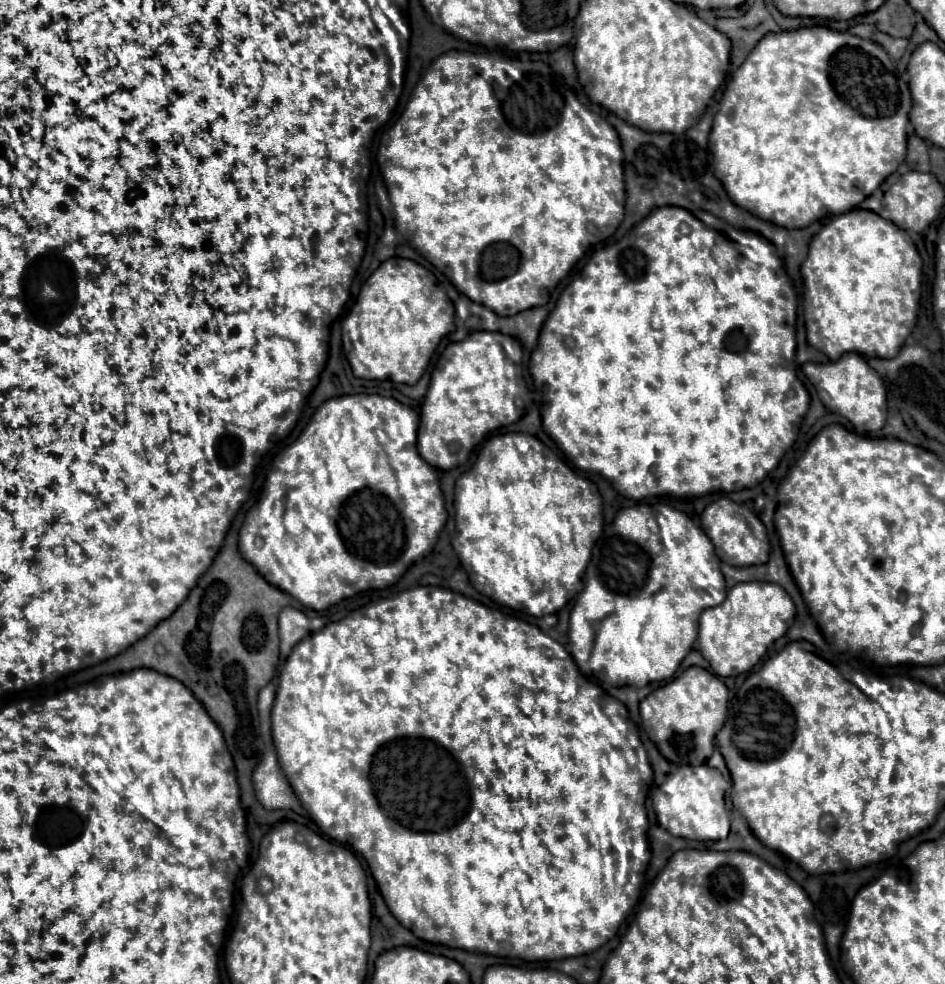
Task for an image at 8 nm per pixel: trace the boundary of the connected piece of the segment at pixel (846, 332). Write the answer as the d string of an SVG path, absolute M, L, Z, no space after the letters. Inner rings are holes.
M853 208L845 214L839 214L827 222L827 226L811 240L809 254L805 262L801 264L801 274L804 282L804 317L807 333L807 342L821 350L831 360L839 360L847 352L857 352L861 356L881 356L881 358L895 358L905 344L905 338L913 332L913 326L917 322L917 308L919 304L919 286L921 286L921 256L917 248L913 246L909 234L905 230L899 230L893 222L881 218L879 214L863 208Z

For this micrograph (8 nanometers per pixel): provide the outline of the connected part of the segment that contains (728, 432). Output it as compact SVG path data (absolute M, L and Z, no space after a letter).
M663 206L663 208L655 208L655 210L653 210L653 212L651 212L651 214L649 214L649 216L647 216L647 218L643 218L643 220L641 220L641 222L639 222L639 224L637 224L637 226L635 226L635 230L633 230L633 232L631 232L631 234L629 234L629 236L625 236L625 238L621 238L621 240L619 240L619 242L613 242L613 244L607 244L607 246L605 246L605 248L601 248L601 250L597 250L597 252L595 252L595 254L593 254L593 256L591 256L591 258L589 258L589 262L587 262L587 264L585 264L585 266L583 266L583 270L581 270L581 274L579 274L579 276L577 276L577 278L575 278L575 280L573 280L573 282L571 282L571 284L569 284L569 286L567 286L567 288L565 288L565 290L563 290L563 292L561 292L561 296L559 296L559 300L557 300L557 306L555 306L555 310L553 310L553 312L551 312L551 314L549 314L549 318L547 318L547 320L545 320L545 324L543 324L543 328L541 328L541 334L539 334L539 346L537 346L537 350L535 350L535 352L533 352L533 356L531 356L531 376L533 376L533 381L534 381L534 385L535 385L535 388L536 388L536 389L537 389L537 390L539 390L539 391L540 391L540 392L542 392L542 393L543 393L543 395L544 395L544 397L543 397L543 398L542 398L542 401L543 401L543 402L544 402L544 403L543 403L543 405L542 405L542 422L543 422L543 427L544 427L544 428L545 428L545 430L546 430L546 431L547 431L547 433L548 433L548 434L549 434L549 435L550 435L550 436L551 436L551 437L552 437L552 438L553 438L553 439L554 439L554 440L555 440L555 441L556 441L556 443L557 443L557 444L558 444L558 445L559 445L559 447L560 447L560 448L561 448L561 450L562 450L562 451L563 451L563 453L564 453L564 454L565 454L565 456L566 456L566 458L567 458L567 459L569 459L569 460L570 460L570 461L571 461L571 462L572 462L572 463L573 463L573 464L574 464L574 466L575 466L575 467L576 467L576 468L580 468L580 469L582 469L582 470L585 470L585 471L591 471L591 472L597 472L597 474L601 474L601 476L605 476L605 478L607 478L607 480L611 480L611 482L613 482L613 488L615 488L615 490L617 490L617 492L619 492L619 494L623 494L623 496L629 496L629 498L635 498L635 500L641 500L641 498L649 498L649 496L661 496L661 494L668 494L668 495L673 495L673 496L705 496L705 494L711 494L711 492L735 492L735 490L743 490L743 488L753 488L753 486L755 486L755 484L759 484L759 482L761 482L761 480L763 480L763 478L765 478L765 476L767 476L767 474L769 474L769 472L771 472L771 470L774 470L774 469L775 469L775 468L776 468L776 467L777 467L777 464L779 464L779 462L780 462L780 460L781 460L781 458L783 458L783 456L784 456L784 454L785 454L785 453L786 453L786 452L787 452L787 451L788 451L788 450L789 450L789 449L790 449L790 448L791 448L791 447L792 447L792 445L793 445L793 444L794 444L794 442L795 442L795 439L796 439L796 436L797 436L797 432L798 432L798 427L797 427L797 424L800 424L800 422L801 422L801 420L802 420L802 418L803 418L803 416L805 416L805 412L807 412L807 408L809 408L809 394L807 394L807 390L805 390L805 386L803 386L803 382L801 382L801 380L799 380L799 378L797 378L797 366L795 366L795 312L797 312L797 298L795 298L795 292L793 292L793 286L791 286L791 280L789 280L789 276L787 276L787 274L786 274L786 273L785 273L785 270L783 270L783 268L782 268L782 265L783 265L783 262L782 262L782 261L781 261L781 260L780 260L780 258L779 258L779 257L778 257L778 256L777 256L777 255L776 255L776 253L775 253L775 250L774 250L774 247L773 247L773 246L772 246L772 244L771 244L771 248L773 248L773 250L769 250L769 252L767 252L767 250L755 250L755 248L753 248L753 246L745 246L745 244L743 244L743 245L741 245L741 244L739 244L739 243L736 243L736 242L735 242L735 241L733 241L733 240L731 240L731 239L729 239L729 238L727 238L727 236L723 236L723 234L721 234L721 232L717 232L717 230L713 230L713 228L709 228L709 226L705 226L705 224L703 224L703 222L701 222L701 220L697 220L697 218L695 218L695 216L693 216L693 214L691 214L691 212L689 212L689 210L685 210L685 208L677 208L677 206Z

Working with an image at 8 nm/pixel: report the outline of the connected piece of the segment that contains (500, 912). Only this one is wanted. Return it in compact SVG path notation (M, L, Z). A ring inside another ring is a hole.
M416 585L409 588L409 590L396 593L395 596L371 602L354 610L343 620L327 624L323 630L319 630L319 632L311 634L307 640L299 642L295 646L295 650L291 652L291 656L287 658L285 666L281 668L279 688L277 688L275 704L273 704L271 711L273 744L275 744L275 750L277 750L277 756L279 756L279 764L281 764L283 772L285 772L287 780L291 782L291 788L295 790L297 798L311 812L311 818L321 828L321 832L325 832L329 838L333 838L337 842L349 844L355 852L359 852L367 860L369 870L371 870L371 874L373 874L373 878L375 878L375 882L377 882L377 886L379 886L379 890L381 890L381 894L383 894L391 914L405 928L409 928L417 938L432 944L442 944L451 946L451 948L463 948L467 952L479 952L479 954L491 954L491 956L503 956L503 958L521 958L521 960L527 960L527 962L561 960L561 958L571 958L571 956L583 956L583 954L589 954L589 952L597 950L599 946L607 944L615 936L619 924L625 921L629 912L633 910L639 900L643 874L645 874L645 868L647 868L647 864L651 860L650 843L647 834L649 824L647 812L645 812L645 801L648 797L649 787L653 782L654 772L638 732L632 732L637 731L636 726L627 723L632 722L629 720L626 707L619 700L607 696L597 684L587 680L577 670L571 654L557 640L553 640L551 636L543 634L537 626L533 626L529 622L506 615L503 612L499 612L499 610L487 608L487 606L483 606L483 604L479 604L479 602L459 594L459 592L451 592L451 590L430 585ZM457 866L467 866L467 878L459 878Z

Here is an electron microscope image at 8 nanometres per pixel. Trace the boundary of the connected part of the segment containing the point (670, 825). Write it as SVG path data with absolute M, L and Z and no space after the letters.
M701 764L674 767L667 780L653 794L653 808L657 812L659 826L669 830L673 836L689 840L723 840L729 834L729 810L725 806L725 790L729 782L719 770Z

